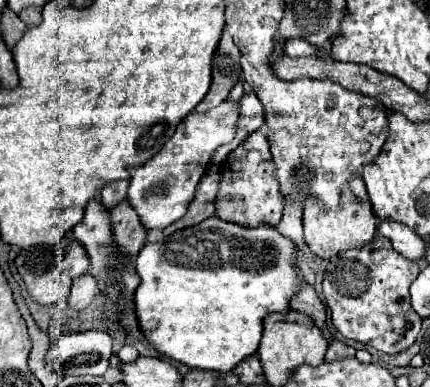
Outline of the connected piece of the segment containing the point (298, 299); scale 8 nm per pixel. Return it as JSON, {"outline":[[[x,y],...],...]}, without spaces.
{"outline":[[[302,280],[302,284],[298,286],[298,292],[290,298],[290,308],[300,310],[300,312],[308,312],[308,316],[316,322],[316,326],[320,330],[324,330],[326,338],[330,338],[330,332],[326,328],[326,308],[308,282]]]}

